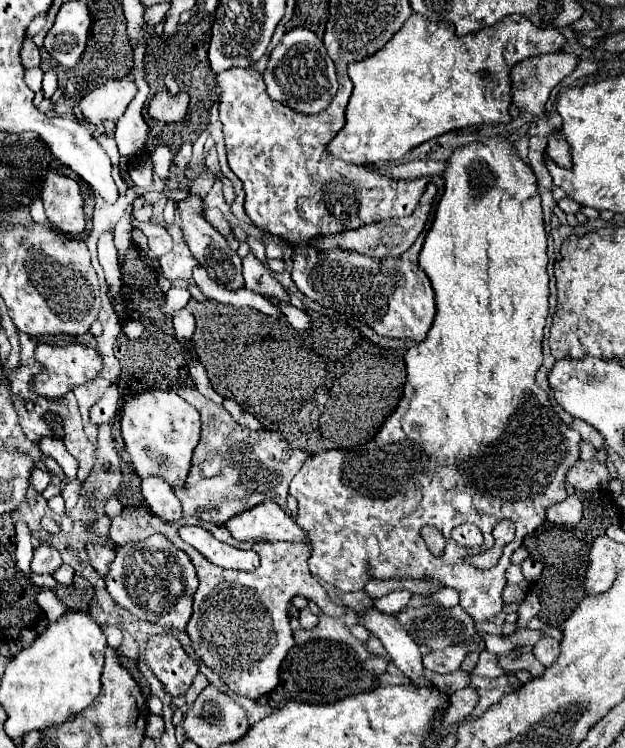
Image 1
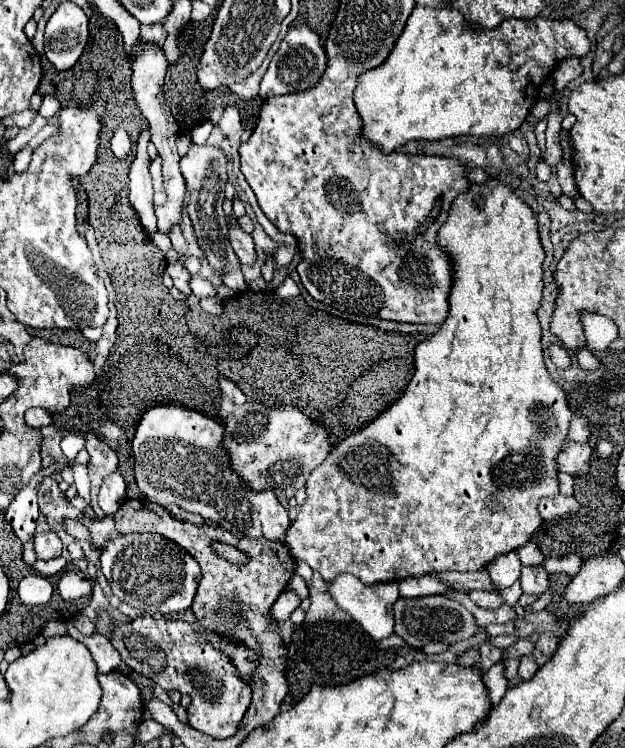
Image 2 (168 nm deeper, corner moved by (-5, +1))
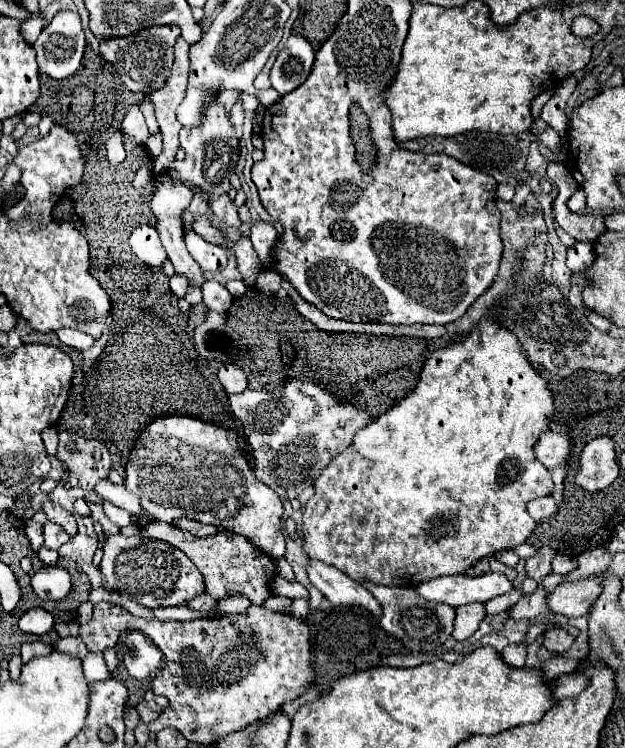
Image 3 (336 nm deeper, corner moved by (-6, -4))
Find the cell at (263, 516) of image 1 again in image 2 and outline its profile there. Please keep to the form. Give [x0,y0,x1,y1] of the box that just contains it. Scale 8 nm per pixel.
[131,406,291,540]

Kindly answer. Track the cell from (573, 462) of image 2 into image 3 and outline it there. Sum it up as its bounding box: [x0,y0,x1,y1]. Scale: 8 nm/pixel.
[534,431,572,469]

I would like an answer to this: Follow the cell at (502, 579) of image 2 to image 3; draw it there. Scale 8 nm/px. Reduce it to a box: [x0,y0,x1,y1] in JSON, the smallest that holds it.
[416,573,512,609]

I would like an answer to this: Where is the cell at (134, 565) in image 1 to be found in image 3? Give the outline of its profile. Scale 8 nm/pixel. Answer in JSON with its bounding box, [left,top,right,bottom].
[100,535,204,609]

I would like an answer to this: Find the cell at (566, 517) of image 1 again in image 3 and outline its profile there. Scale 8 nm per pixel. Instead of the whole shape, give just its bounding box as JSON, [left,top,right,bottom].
[528,497,558,521]

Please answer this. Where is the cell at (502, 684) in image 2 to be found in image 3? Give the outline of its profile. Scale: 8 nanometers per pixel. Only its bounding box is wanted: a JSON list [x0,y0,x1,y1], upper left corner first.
[500,645,526,667]

